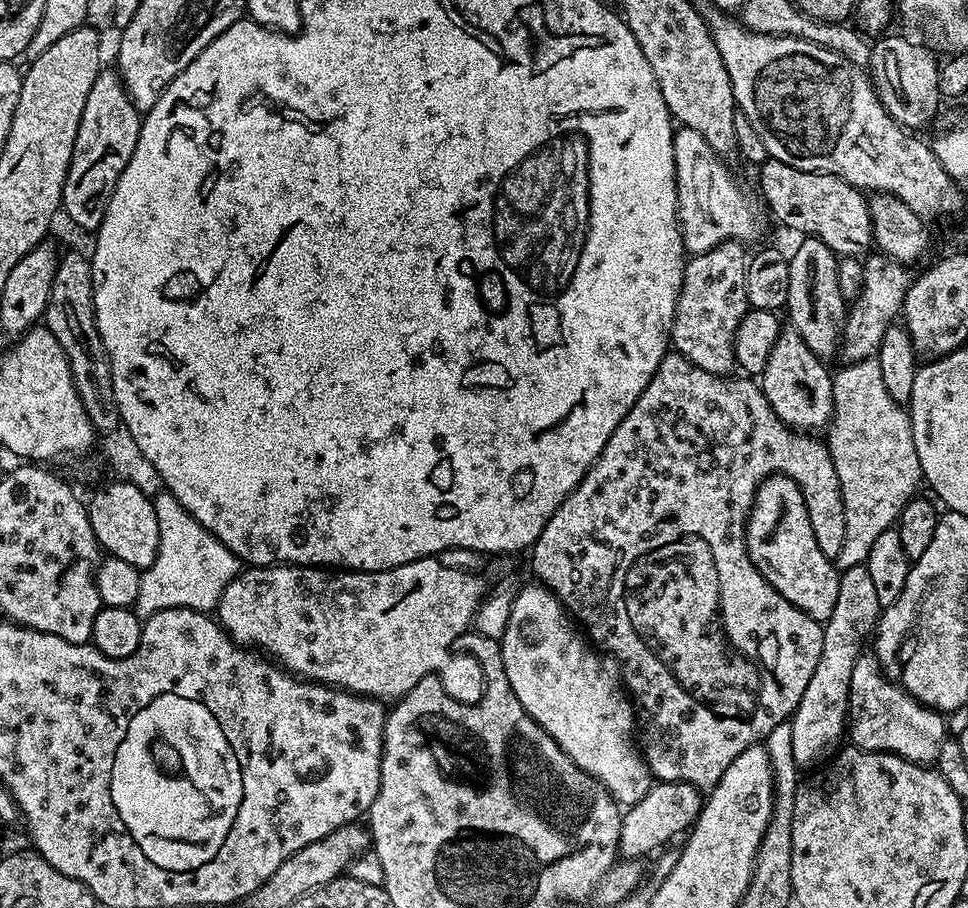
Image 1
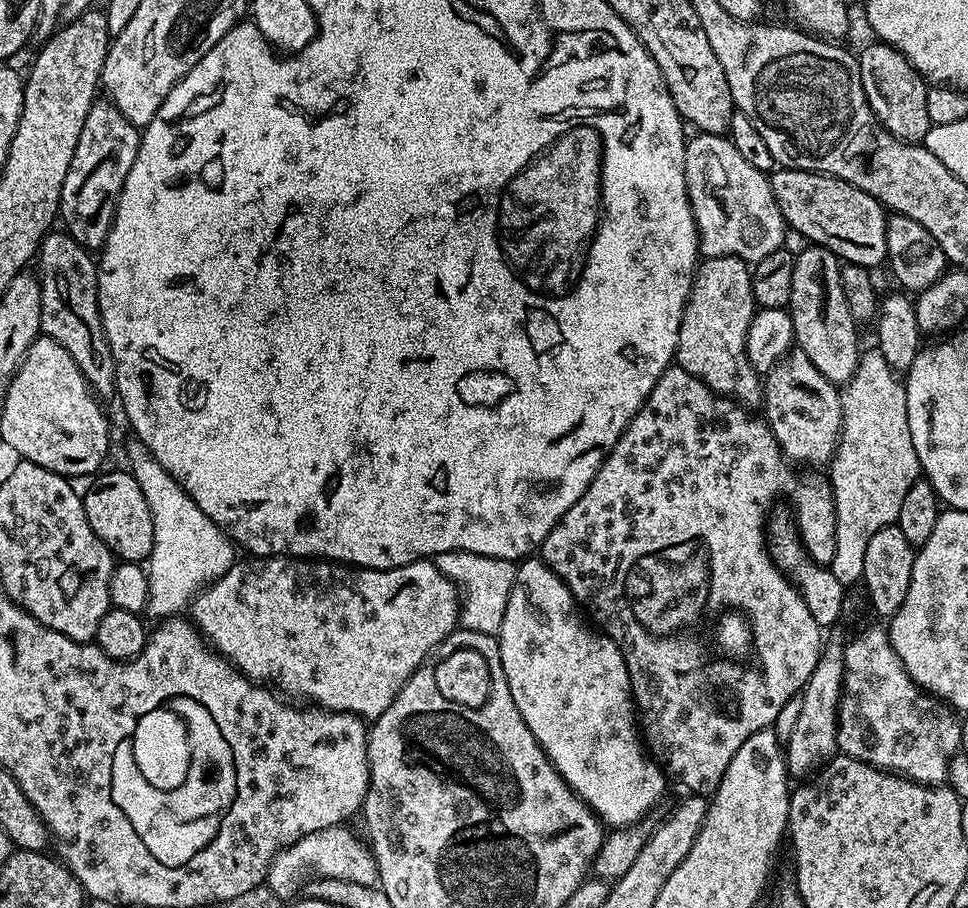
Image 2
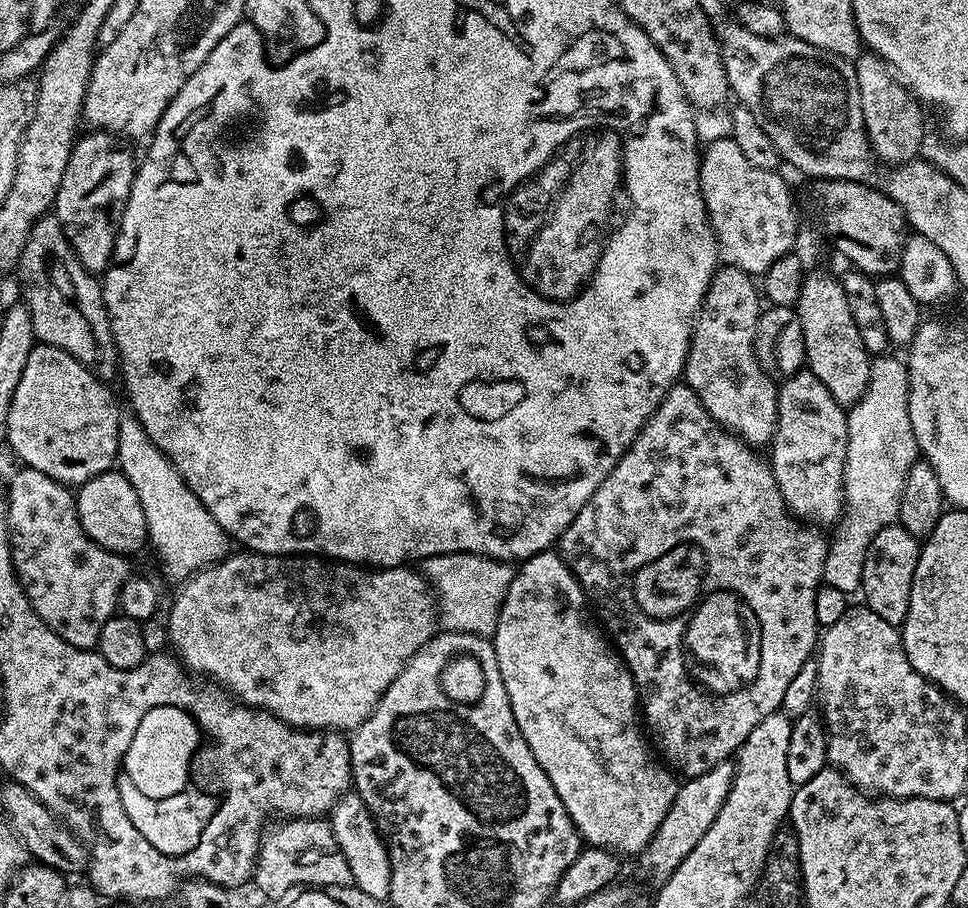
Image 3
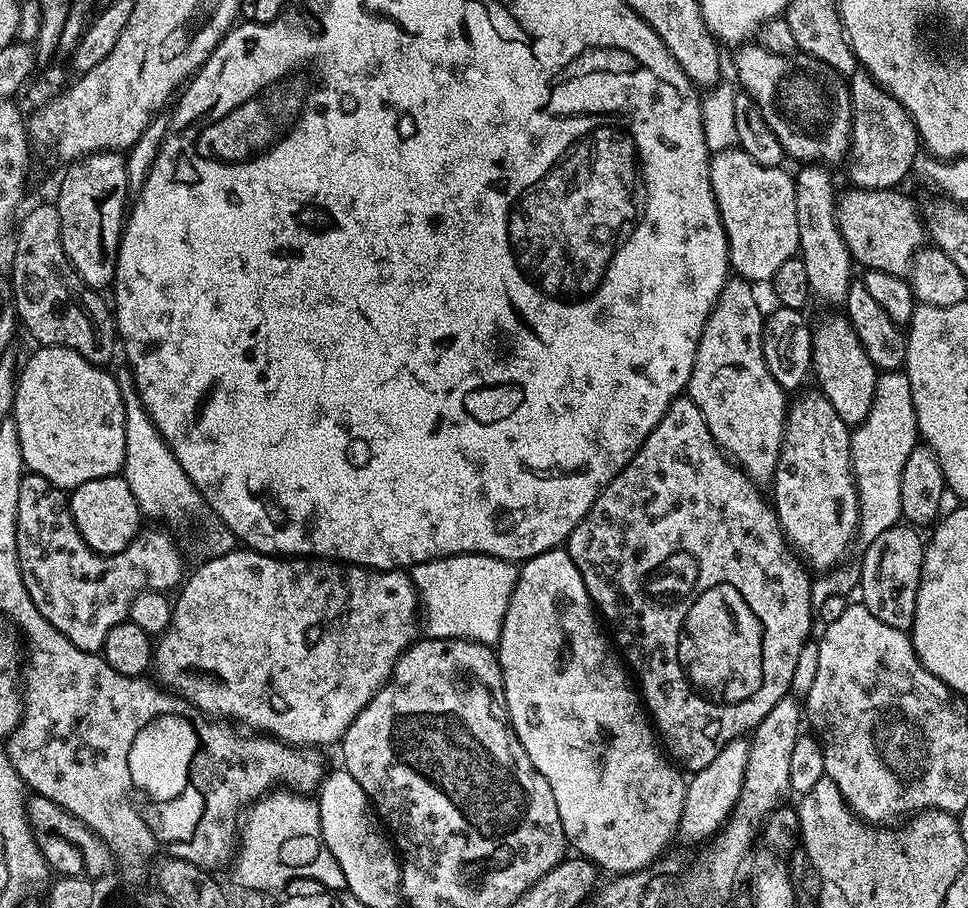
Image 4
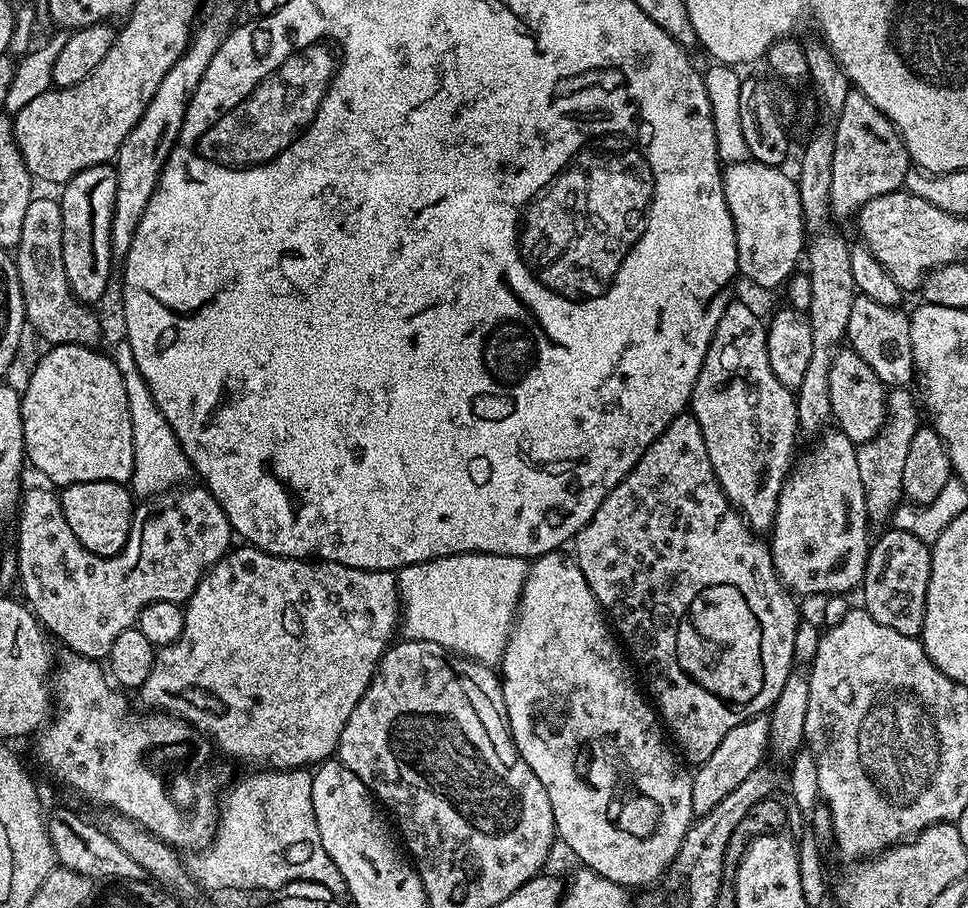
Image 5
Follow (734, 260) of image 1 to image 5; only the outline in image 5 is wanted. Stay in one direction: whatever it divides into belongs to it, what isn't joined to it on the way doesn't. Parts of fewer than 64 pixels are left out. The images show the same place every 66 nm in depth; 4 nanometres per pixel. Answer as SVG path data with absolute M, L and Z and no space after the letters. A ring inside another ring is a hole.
M736 300L725 303L724 313L714 330L714 338L706 350L702 370L692 387L690 414L702 430L710 466L732 507L748 521L748 527L764 534L771 529L784 479L794 463L792 447L796 444L798 427L796 398L793 389L782 386L770 370L768 329L765 321L748 304Z

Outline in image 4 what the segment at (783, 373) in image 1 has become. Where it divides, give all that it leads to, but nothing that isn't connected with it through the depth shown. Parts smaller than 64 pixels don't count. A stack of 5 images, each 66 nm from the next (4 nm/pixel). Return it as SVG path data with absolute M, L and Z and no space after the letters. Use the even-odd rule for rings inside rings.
M819 390L811 391L801 391L801 396L788 405L782 450L776 474L770 481L770 500L776 509L784 538L798 553L799 559L813 573L827 574L843 565L846 560L844 555L854 547L856 528L859 526L859 494L856 493L856 482L852 475L850 425L834 414L834 406L830 406Z

